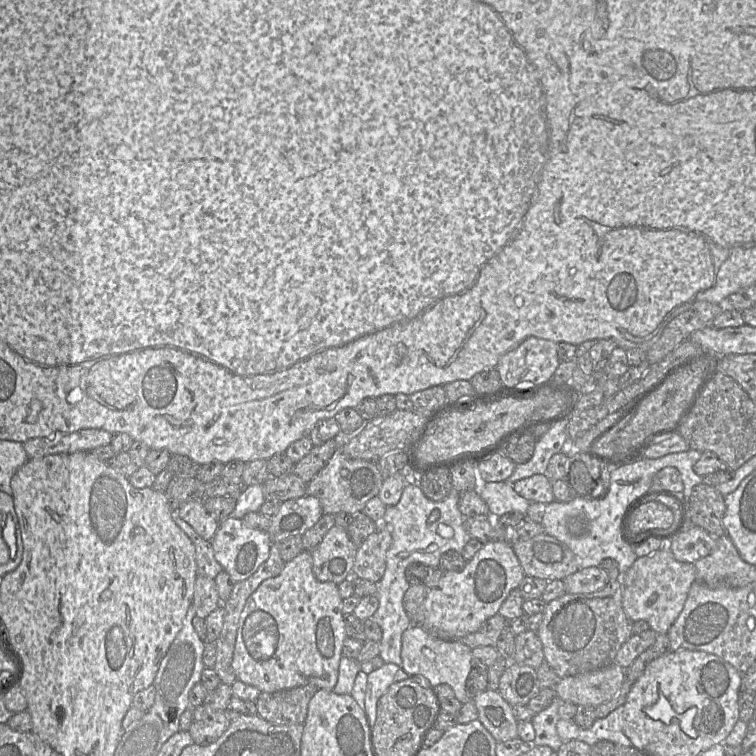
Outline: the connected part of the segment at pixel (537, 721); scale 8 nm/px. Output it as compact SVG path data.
M557 695L546 709L533 716L531 722L535 729L535 738L532 745L549 746L555 752L561 747L563 743L557 733L557 723L560 719L558 709L561 702Z

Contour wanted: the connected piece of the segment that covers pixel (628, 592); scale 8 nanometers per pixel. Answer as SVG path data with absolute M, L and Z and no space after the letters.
M666 545L652 554L637 557L625 573L620 572L624 612L633 622L644 620L657 634L667 634L680 615L695 580L694 565L678 561Z

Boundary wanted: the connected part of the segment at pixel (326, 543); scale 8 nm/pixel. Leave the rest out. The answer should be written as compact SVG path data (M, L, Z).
M334 525L311 551L315 577L321 582L339 585L350 576L357 547L346 529Z

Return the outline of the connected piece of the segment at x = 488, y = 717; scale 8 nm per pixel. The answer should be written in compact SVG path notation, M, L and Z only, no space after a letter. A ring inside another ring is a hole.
M486 689L472 698L478 710L478 720L497 742L518 737L517 724L512 707L497 690Z

